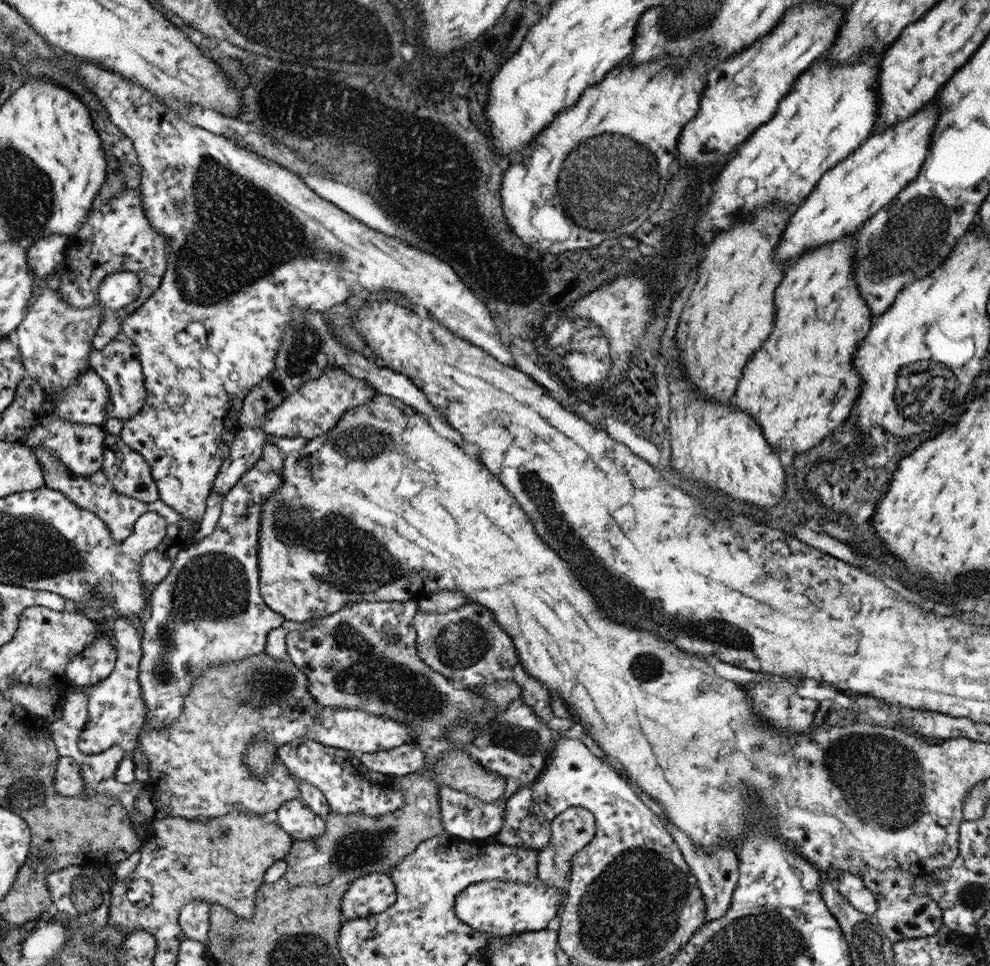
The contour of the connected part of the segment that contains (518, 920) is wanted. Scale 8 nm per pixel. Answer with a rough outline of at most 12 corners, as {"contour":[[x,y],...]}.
{"contour":[[536,877],[462,889],[453,917],[490,939],[546,929],[567,891]]}

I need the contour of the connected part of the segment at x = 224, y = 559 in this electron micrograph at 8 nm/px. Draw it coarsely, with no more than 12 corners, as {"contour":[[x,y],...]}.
{"contour":[[246,471],[212,535],[152,587],[145,724],[195,680],[265,650],[260,510],[279,471]]}

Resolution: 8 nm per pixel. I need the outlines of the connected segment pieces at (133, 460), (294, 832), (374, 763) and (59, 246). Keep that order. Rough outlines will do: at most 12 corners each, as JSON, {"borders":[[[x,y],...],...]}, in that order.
{"borders":[[[106,435],[102,471],[118,493],[160,494],[146,459]],[[300,798],[282,803],[280,828],[294,840],[325,835],[325,818]],[[410,743],[358,756],[370,770],[397,778],[424,765]],[[48,235],[29,248],[36,277],[61,271],[67,236]]]}

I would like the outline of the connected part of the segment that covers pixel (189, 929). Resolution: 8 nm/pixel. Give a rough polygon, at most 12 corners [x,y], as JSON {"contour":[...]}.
{"contour":[[192,900],[181,909],[188,939],[209,939],[212,906]]}

